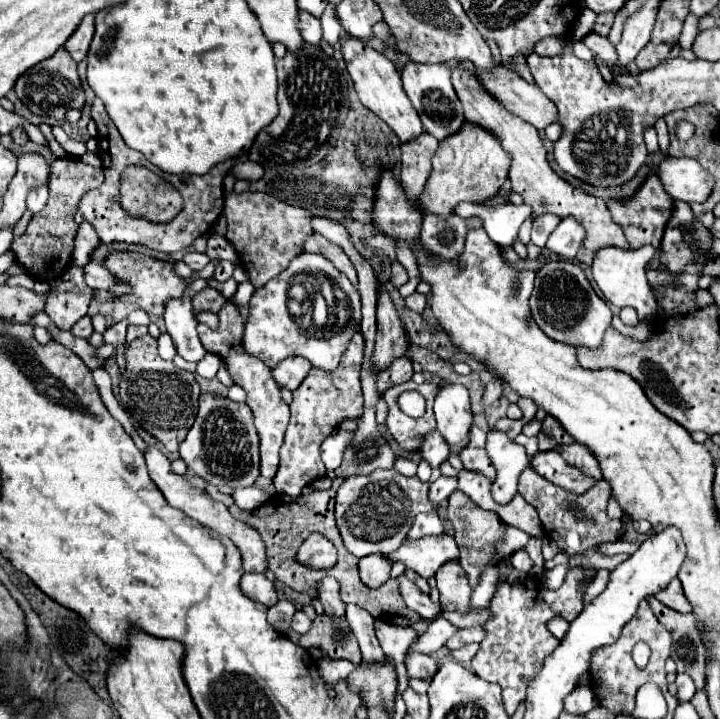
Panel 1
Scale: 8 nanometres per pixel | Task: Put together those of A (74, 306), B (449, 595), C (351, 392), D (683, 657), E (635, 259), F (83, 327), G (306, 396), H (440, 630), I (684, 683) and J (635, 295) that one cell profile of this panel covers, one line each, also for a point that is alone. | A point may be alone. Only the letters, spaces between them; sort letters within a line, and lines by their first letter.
A
B
C G
D
E J
F
H
I

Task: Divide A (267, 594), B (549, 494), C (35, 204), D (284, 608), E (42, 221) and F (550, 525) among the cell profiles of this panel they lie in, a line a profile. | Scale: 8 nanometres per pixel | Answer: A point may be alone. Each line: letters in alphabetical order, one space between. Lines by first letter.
A
B F
C
D
E

